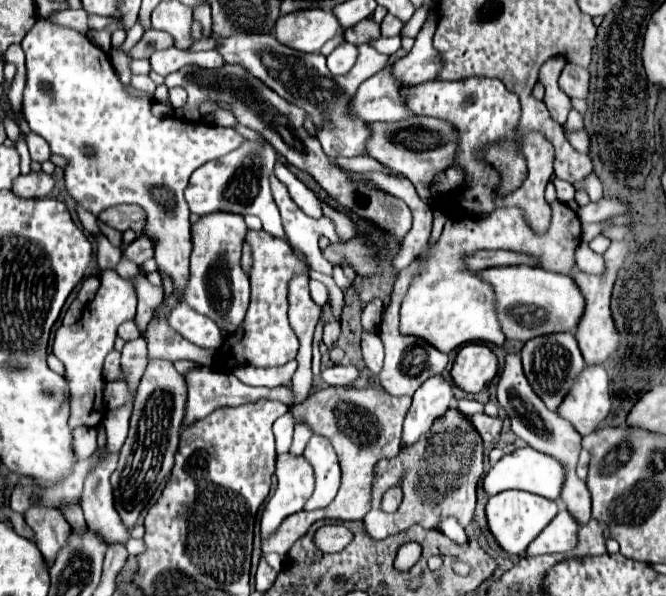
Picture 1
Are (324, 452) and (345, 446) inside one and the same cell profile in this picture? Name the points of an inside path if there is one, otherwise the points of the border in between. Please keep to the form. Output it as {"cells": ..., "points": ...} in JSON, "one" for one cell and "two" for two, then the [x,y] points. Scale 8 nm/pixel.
{"cells":"two","points":[[303,510],[313,511],[328,507],[336,498],[342,481],[342,469],[335,449],[332,447],[332,442],[323,435],[313,434]]}

